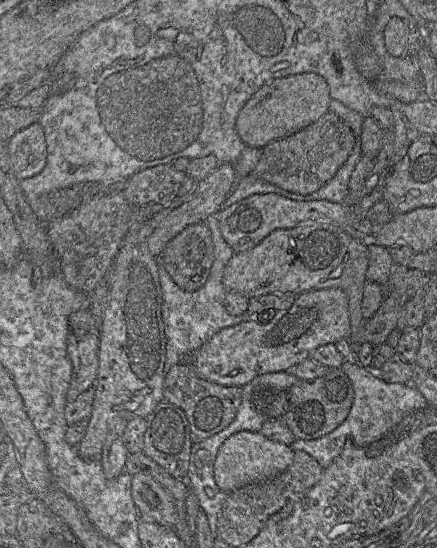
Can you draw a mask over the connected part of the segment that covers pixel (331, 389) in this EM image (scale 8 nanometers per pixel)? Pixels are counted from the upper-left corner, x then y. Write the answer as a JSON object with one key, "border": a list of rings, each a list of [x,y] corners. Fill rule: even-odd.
{"border":[[[330,368],[324,376],[299,380],[288,388],[258,387],[252,395],[257,412],[283,423],[296,439],[314,440],[337,429],[347,418],[354,401],[354,388],[341,368]]]}

